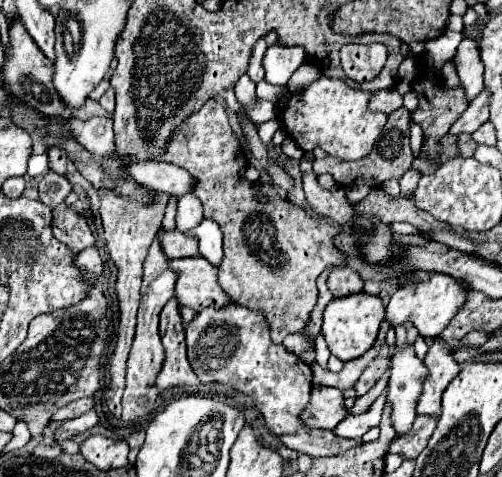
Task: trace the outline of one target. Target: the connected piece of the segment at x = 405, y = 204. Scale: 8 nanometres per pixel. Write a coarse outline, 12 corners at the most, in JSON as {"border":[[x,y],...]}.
{"border":[[372,189],[354,205],[362,217],[378,215],[386,223],[408,221],[424,231],[448,227],[412,199]]}

